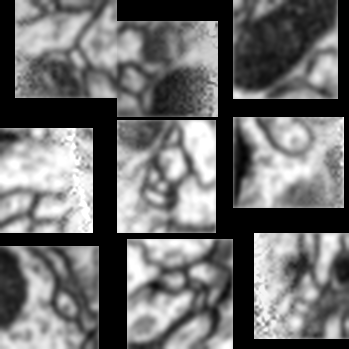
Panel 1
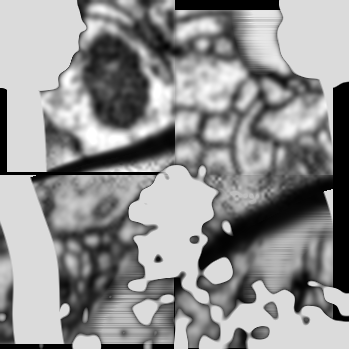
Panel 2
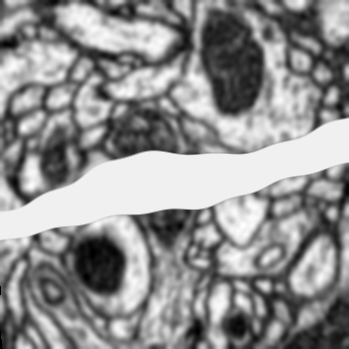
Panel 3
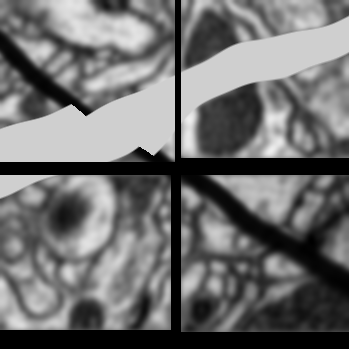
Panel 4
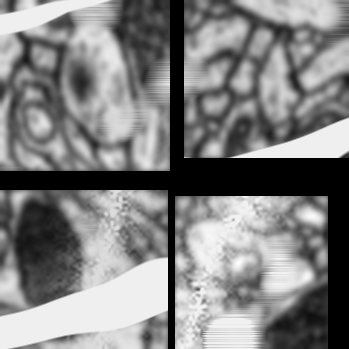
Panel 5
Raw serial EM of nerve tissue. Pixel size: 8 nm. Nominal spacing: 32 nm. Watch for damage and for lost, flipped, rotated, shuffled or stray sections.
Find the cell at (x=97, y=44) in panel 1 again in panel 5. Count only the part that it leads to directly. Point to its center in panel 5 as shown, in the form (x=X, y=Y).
(x=55, y=268)

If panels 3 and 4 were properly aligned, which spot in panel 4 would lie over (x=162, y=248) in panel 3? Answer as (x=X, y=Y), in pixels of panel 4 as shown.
(x=134, y=201)

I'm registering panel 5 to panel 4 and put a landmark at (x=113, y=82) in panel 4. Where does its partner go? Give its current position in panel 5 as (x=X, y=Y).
(x=325, y=77)

